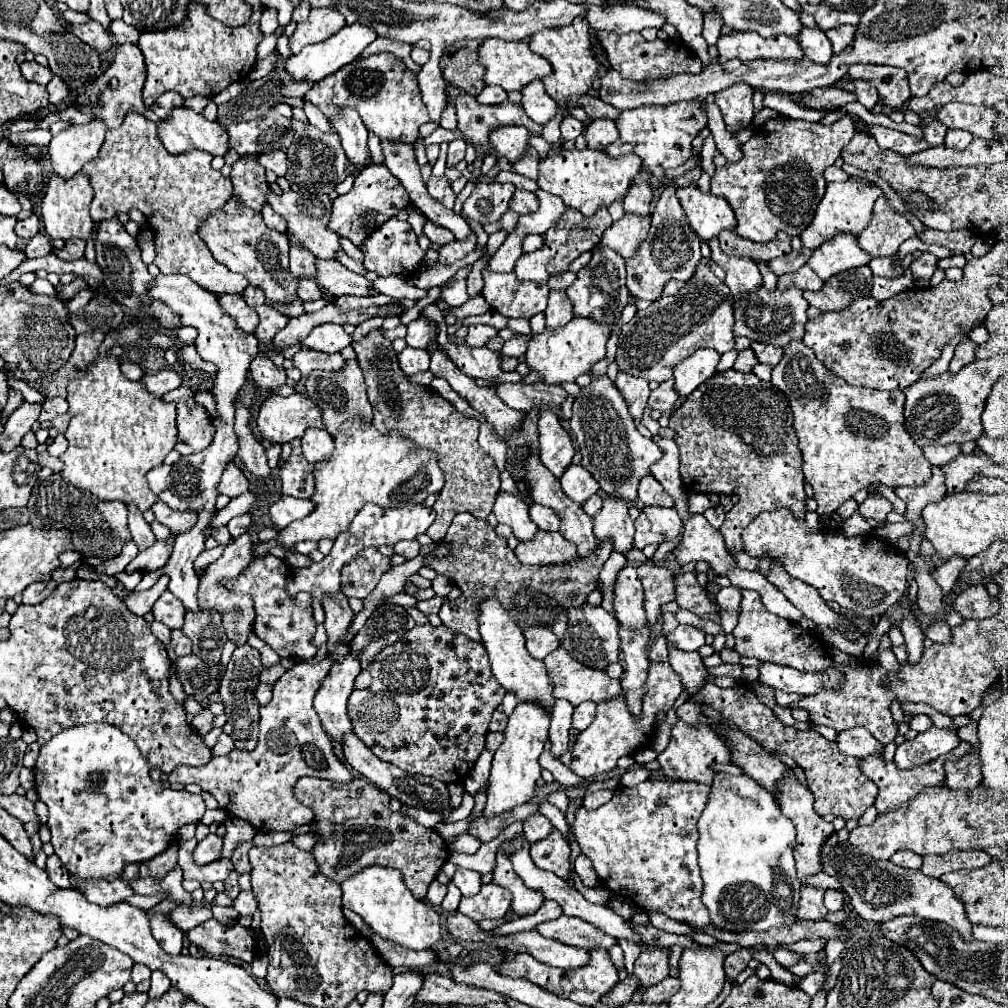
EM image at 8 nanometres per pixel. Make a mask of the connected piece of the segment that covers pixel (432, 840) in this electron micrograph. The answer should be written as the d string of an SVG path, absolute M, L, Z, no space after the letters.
M303 776L295 782L293 796L315 812L315 818L309 822L311 834L317 836L311 852L321 874L339 884L363 868L389 866L401 870L409 892L423 900L429 884L449 858L449 848L435 830L419 826L399 812L391 812L389 796L365 778L353 778L351 782L339 784L333 780Z

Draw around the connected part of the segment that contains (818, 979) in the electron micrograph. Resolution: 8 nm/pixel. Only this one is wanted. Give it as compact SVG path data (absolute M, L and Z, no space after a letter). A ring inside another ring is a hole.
M813 972L813 974L807 974L801 978L801 982L797 984L803 992L807 992L809 996L813 996L823 984L823 972Z

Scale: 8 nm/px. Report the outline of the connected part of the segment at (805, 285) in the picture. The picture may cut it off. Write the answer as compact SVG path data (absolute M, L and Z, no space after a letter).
M801 266L801 270L797 270L793 274L785 274L785 278L777 280L777 288L781 292L787 290L789 286L819 292L823 288L823 282L821 282L821 278L817 278L817 274L813 274L813 270L809 270L809 266Z

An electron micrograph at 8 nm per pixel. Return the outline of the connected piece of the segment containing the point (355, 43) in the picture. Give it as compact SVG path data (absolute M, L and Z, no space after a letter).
M351 24L341 28L341 32L337 32L333 38L319 42L319 44L311 44L305 46L299 54L293 54L287 62L285 62L285 70L289 72L289 76L293 76L293 80L301 82L301 80L309 80L309 82L319 82L321 78L327 78L331 74L335 74L339 68L343 68L345 64L351 64L361 52L363 48L367 48L373 40L377 38L377 34L373 30L369 30L367 26L359 26L359 24Z

